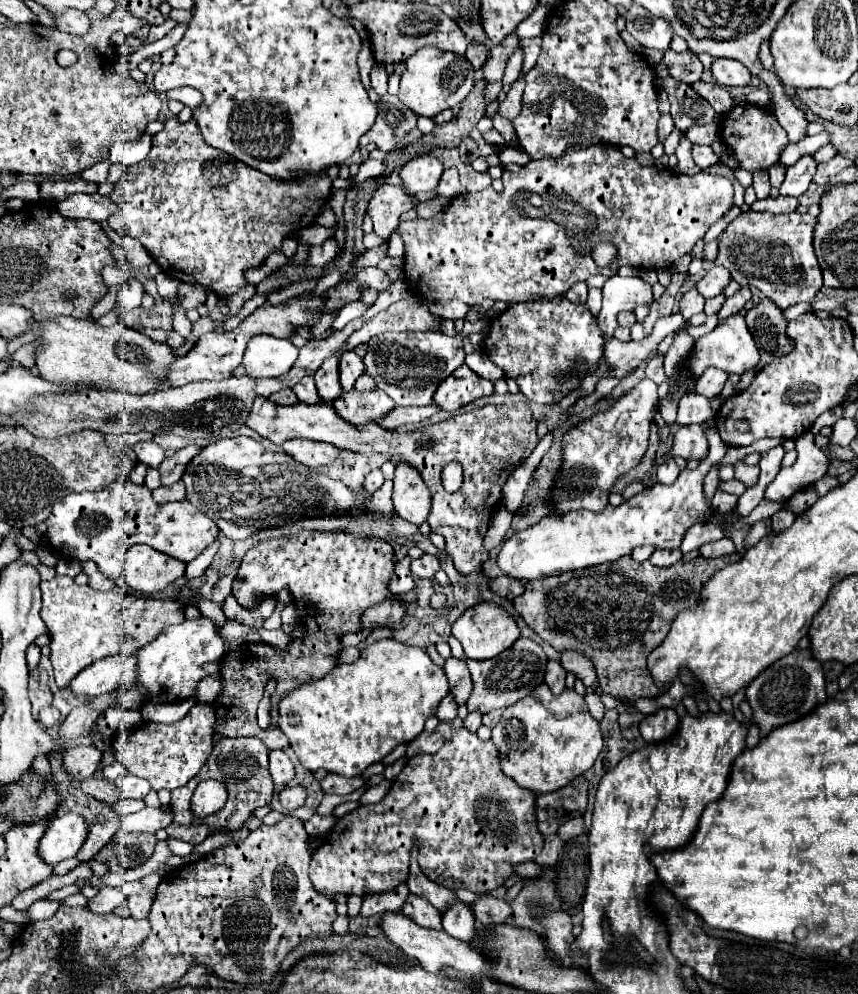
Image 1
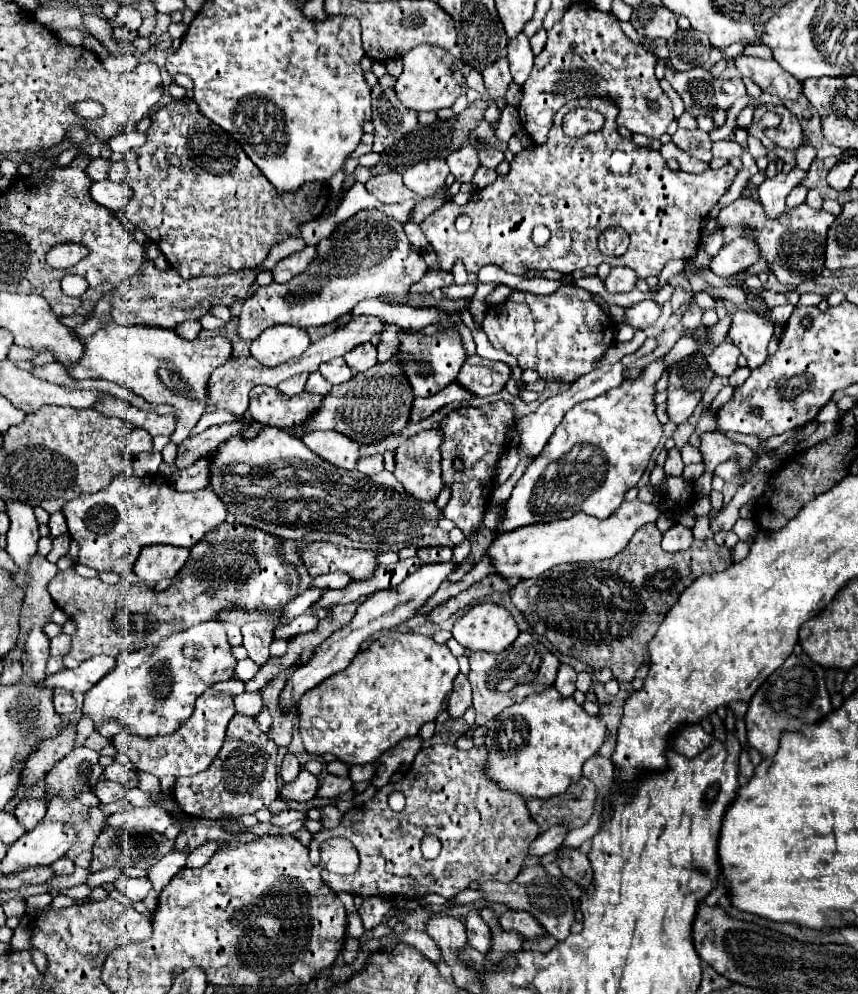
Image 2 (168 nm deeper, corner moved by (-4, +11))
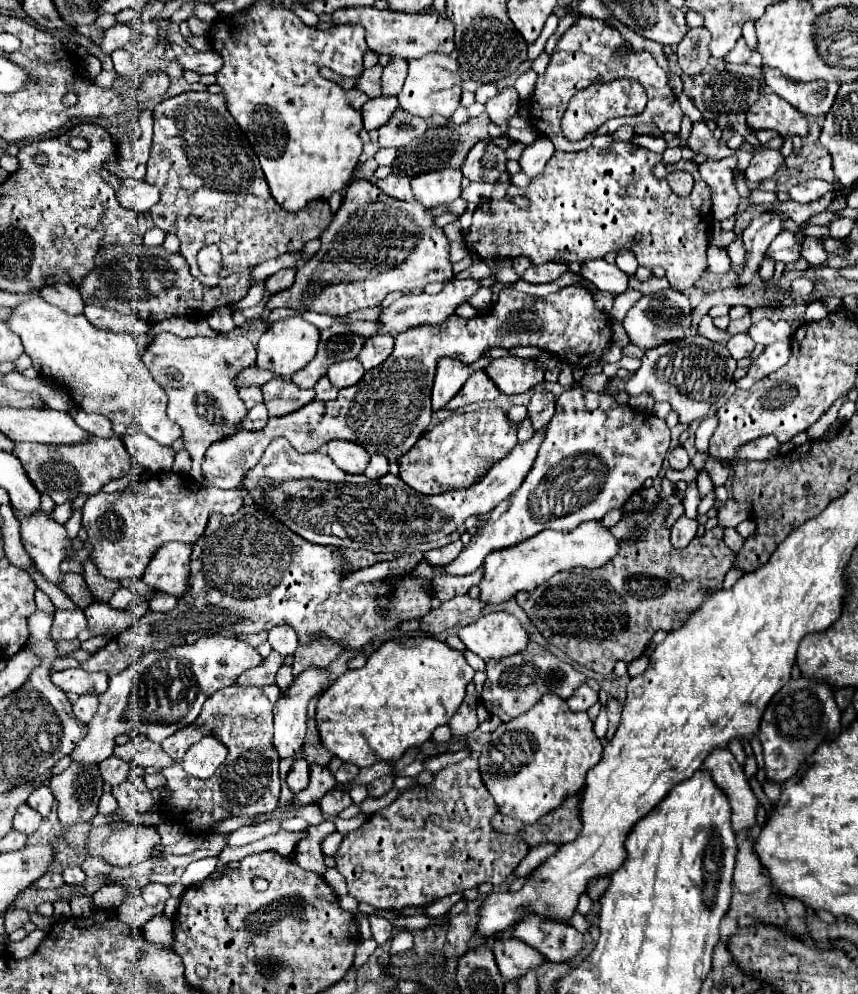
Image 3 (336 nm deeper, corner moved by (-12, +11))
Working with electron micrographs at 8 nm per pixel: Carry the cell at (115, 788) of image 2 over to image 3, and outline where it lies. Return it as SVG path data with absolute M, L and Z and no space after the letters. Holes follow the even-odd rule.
M122 782L120 786L112 788L112 796L118 800L118 808L126 814L126 818L134 818L136 814L152 810L152 798L136 792L130 782Z

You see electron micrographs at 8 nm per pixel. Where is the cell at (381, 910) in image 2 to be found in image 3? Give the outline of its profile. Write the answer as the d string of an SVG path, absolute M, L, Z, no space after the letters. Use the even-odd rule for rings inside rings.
M370 914L368 920L370 920L370 926L372 926L372 936L378 942L378 946L386 944L392 936L392 924L386 918L376 916L376 914Z

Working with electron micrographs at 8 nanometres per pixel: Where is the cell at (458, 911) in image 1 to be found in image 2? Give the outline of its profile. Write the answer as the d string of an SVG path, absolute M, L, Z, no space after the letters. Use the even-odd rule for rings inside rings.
M470 912L466 918L466 930L468 930L468 942L472 948L482 952L484 956L492 950L492 932L490 926L476 914Z

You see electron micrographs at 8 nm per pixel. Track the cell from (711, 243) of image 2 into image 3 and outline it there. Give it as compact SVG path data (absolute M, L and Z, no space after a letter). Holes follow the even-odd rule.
M750 190L750 196L748 198L740 198L740 204L738 204L738 210L734 214L734 218L740 216L740 212L744 212L748 206L754 205L769 205L778 200L777 194L773 192L767 192L764 190Z

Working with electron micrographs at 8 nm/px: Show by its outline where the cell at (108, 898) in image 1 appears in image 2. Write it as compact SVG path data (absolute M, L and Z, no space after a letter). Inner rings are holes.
M122 876L120 880L114 882L116 890L120 890L124 896L128 896L132 902L144 900L146 894L152 890L152 882L148 878L130 878L130 876Z

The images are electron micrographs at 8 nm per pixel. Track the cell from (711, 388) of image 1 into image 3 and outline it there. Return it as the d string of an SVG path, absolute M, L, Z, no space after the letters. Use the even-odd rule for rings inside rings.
M736 334L736 336L730 338L726 348L728 348L728 352L730 352L730 356L734 360L740 360L740 358L748 358L752 354L754 342L752 342L752 338L748 334Z

